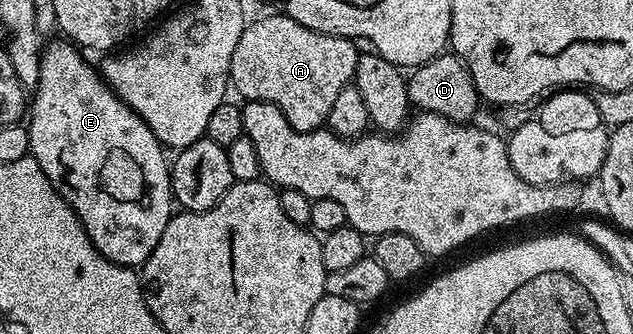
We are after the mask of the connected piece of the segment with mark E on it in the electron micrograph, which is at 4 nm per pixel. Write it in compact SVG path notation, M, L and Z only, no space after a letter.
M70 41L62 42L48 42L43 48L41 67L39 69L39 84L33 88L33 98L29 103L29 118L25 123L27 132L29 133L29 145L31 146L29 152L30 158L35 159L37 165L41 165L45 177L49 177L49 185L53 185L53 189L70 205L73 213L77 213L77 217L81 221L85 233L89 233L89 241L93 241L95 248L105 258L122 267L142 268L143 262L149 257L149 253L153 253L153 249L157 249L157 241L161 241L161 233L165 233L165 225L169 225L173 214L169 159L163 156L165 154L165 148L153 133L153 129L149 129L149 125L145 125L143 118L134 109L119 100L119 96L107 86L106 79L103 78L102 74L96 68L94 71L83 60L84 52Z

